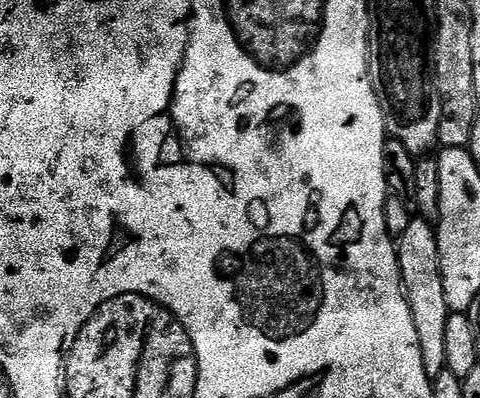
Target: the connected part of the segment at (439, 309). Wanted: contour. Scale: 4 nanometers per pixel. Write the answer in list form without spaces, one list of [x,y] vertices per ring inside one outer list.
[[[413,218],[405,234],[397,238],[397,251],[399,273],[403,279],[403,295],[406,296],[409,310],[413,314],[413,326],[417,326],[417,342],[421,342],[421,362],[425,366],[425,374],[432,381],[437,378],[437,374],[445,371],[447,366],[445,326],[449,315],[441,286],[441,254],[436,225],[430,220]]]

